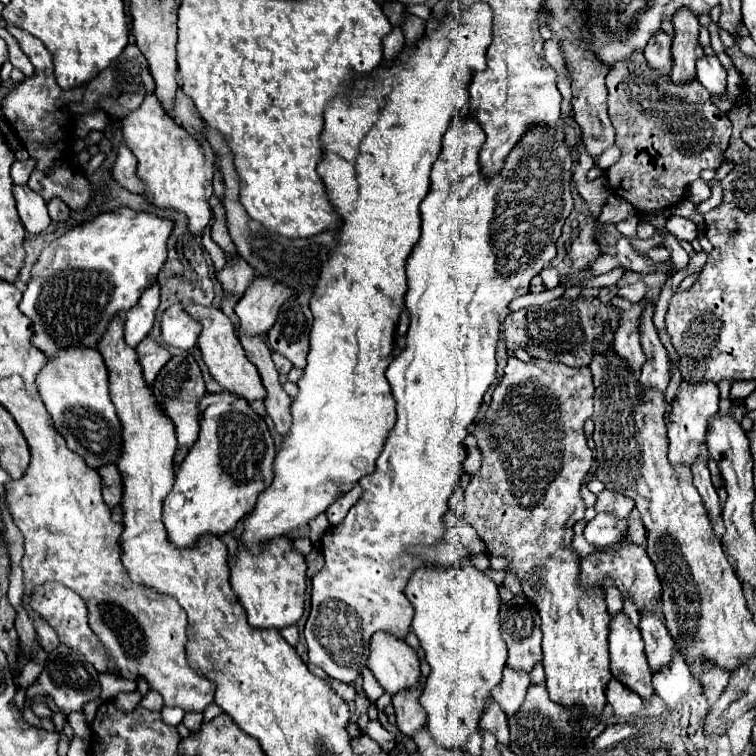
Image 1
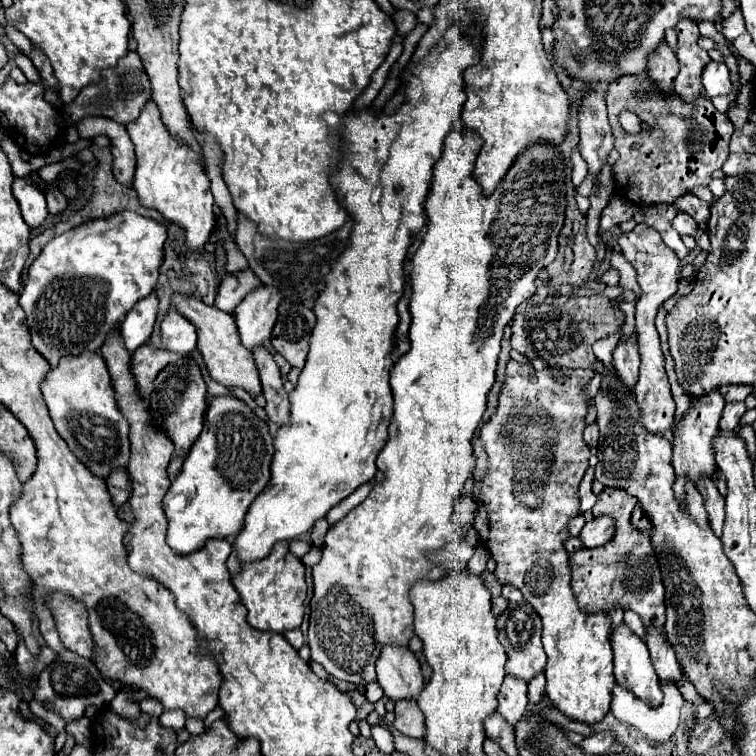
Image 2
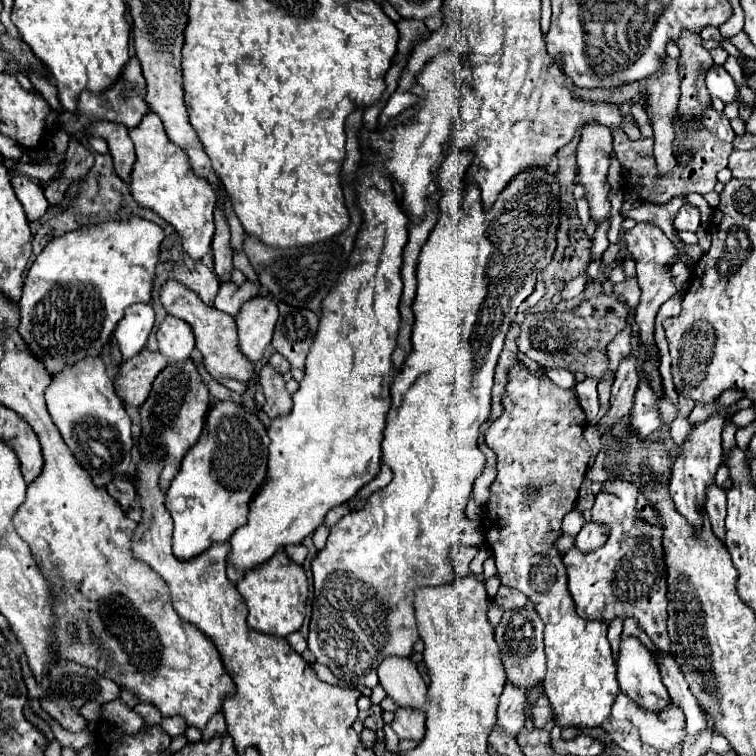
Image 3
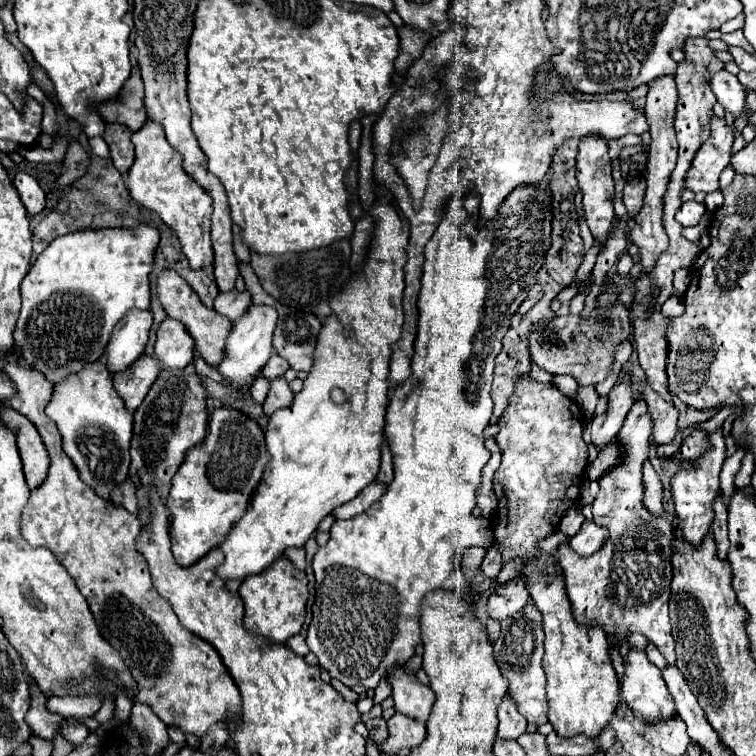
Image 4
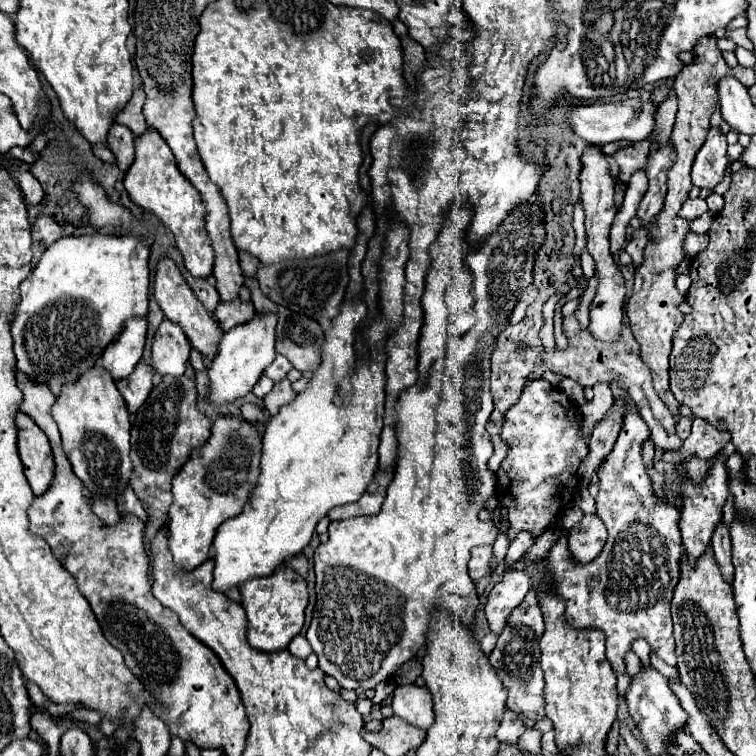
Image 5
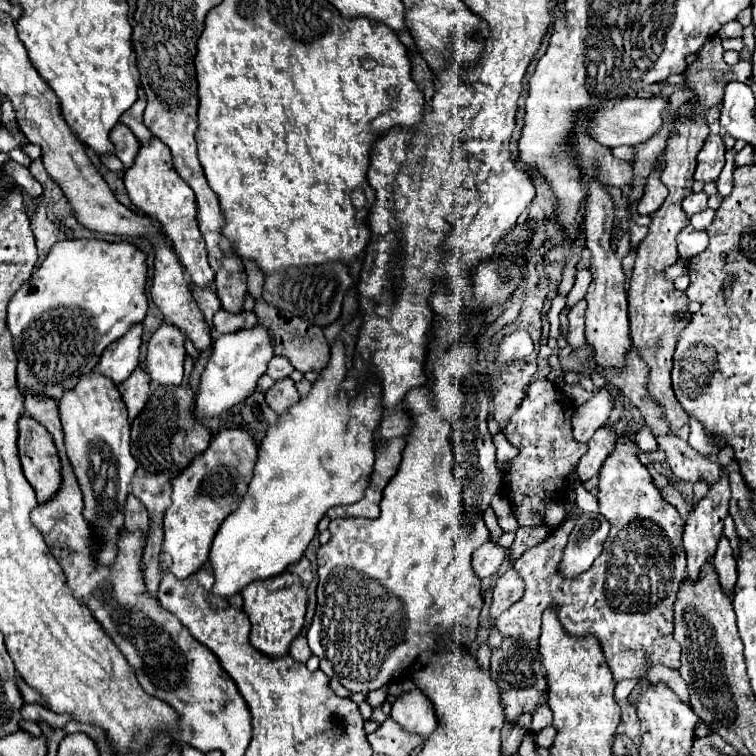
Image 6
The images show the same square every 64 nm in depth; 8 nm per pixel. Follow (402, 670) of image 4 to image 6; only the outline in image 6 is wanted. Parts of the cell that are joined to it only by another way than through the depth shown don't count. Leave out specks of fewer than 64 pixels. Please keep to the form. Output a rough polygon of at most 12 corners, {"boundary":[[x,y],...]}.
{"boundary":[[422,690],[400,694],[392,718],[424,738],[436,728],[436,714]]}

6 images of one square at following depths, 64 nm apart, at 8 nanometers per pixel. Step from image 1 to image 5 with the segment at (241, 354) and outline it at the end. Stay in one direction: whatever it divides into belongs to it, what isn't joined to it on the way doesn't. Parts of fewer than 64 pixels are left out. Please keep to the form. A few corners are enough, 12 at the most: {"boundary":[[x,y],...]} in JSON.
{"boundary":[[160,260],[154,296],[208,360],[224,332],[190,292],[178,266]]}

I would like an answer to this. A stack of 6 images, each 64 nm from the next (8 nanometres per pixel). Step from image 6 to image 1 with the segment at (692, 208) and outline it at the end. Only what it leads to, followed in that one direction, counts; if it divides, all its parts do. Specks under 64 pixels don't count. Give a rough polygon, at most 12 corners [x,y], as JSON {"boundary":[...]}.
{"boundary":[[672,216],[666,230],[678,240],[692,242],[698,226]]}

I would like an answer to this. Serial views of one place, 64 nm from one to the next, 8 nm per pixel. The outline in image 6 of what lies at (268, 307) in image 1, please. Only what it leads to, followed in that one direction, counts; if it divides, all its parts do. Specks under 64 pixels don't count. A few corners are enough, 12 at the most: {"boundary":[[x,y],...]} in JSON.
{"boundary":[[262,324],[220,336],[194,414],[210,420],[246,400],[274,358]]}

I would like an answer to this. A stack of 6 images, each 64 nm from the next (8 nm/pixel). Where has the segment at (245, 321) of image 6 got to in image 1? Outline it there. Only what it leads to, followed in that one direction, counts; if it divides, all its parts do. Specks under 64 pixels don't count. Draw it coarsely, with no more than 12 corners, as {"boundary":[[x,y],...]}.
{"boundary":[[240,256],[218,274],[226,292],[242,296],[254,280],[254,268]]}

